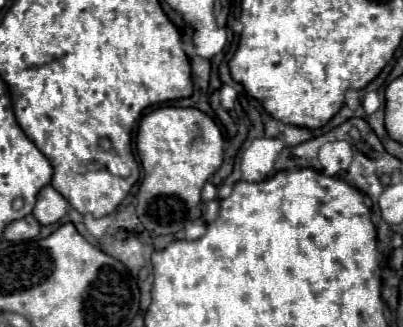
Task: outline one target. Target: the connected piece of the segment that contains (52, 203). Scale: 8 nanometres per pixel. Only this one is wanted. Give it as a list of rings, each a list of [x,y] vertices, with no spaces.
[[[44,186],[38,192],[36,206],[34,206],[34,218],[44,226],[44,224],[54,224],[58,222],[68,210],[68,202],[64,200],[62,194],[58,194],[52,186]]]

